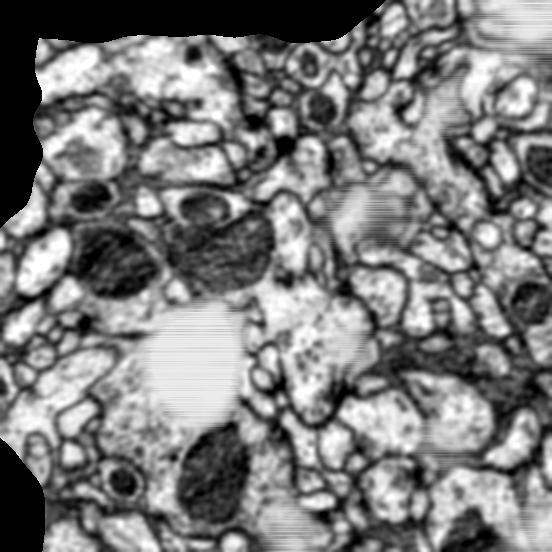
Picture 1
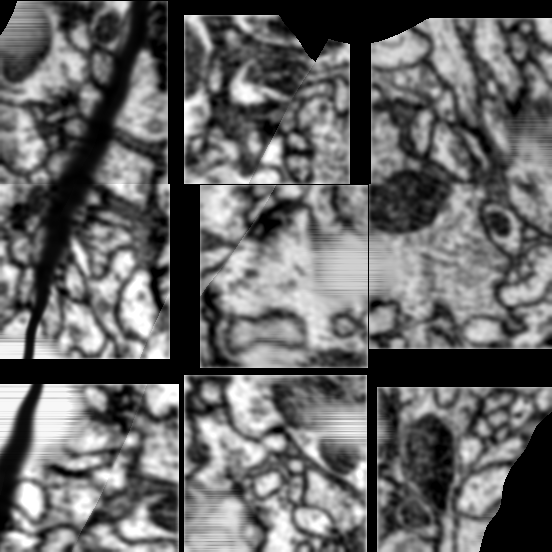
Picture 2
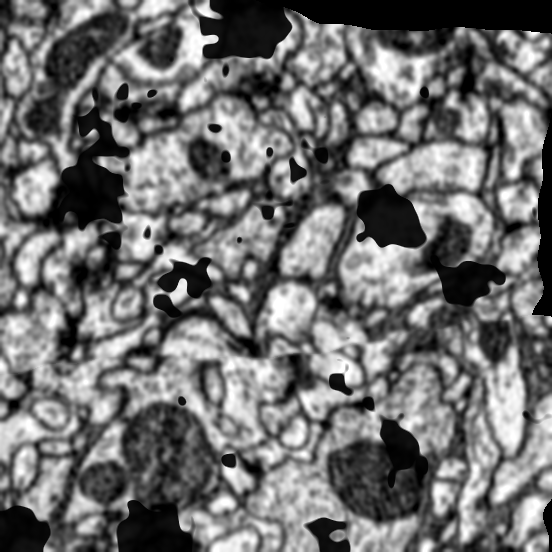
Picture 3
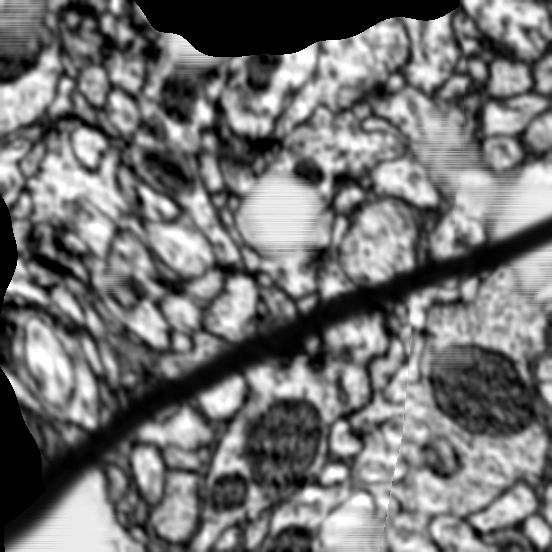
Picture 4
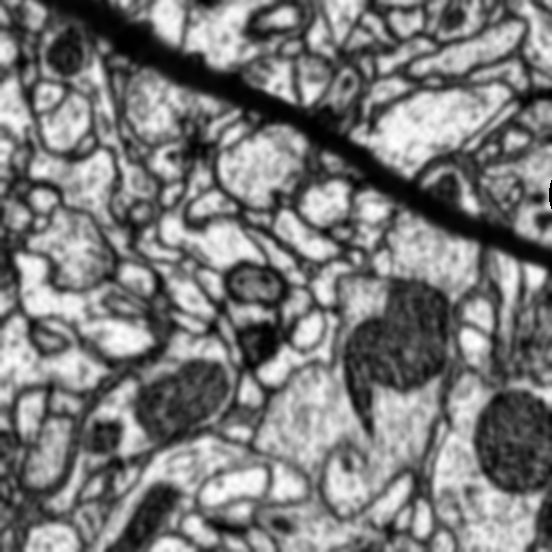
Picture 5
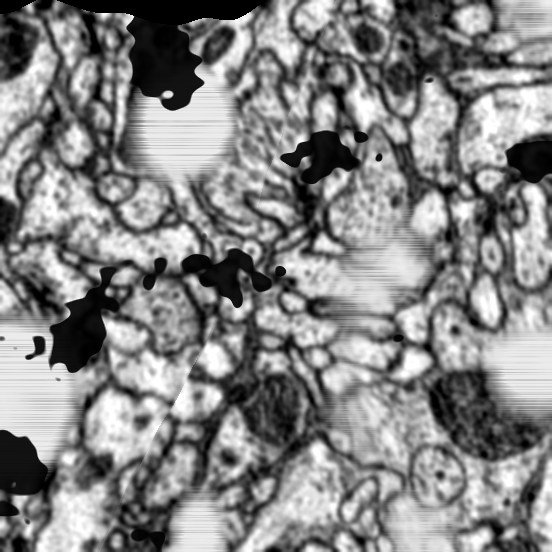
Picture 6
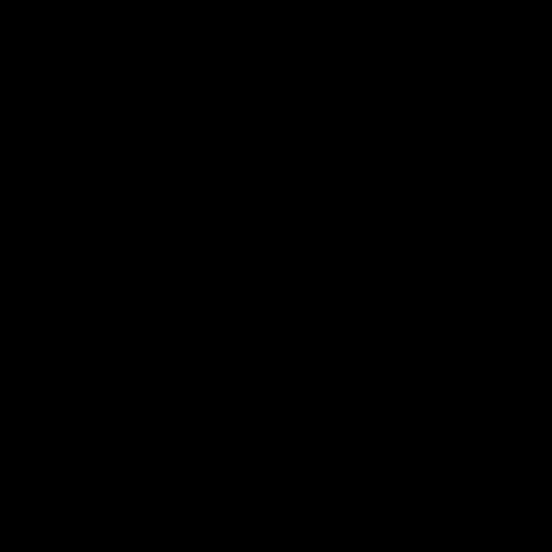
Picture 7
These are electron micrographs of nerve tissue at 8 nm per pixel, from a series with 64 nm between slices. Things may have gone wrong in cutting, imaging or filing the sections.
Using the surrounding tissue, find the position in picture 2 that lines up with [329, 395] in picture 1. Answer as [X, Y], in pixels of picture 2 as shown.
[274, 217]

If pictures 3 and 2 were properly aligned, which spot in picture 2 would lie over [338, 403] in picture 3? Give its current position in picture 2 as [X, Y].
[327, 196]

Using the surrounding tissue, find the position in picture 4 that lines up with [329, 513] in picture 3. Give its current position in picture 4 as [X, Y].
[443, 435]

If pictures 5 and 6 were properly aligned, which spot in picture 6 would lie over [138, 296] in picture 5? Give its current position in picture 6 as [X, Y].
[226, 320]

